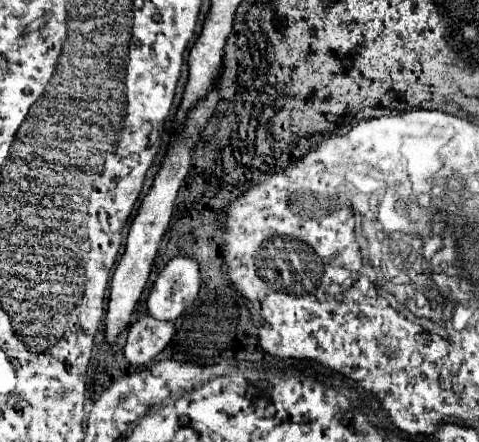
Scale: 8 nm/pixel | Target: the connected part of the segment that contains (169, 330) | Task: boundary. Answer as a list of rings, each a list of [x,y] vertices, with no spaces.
[[[141,315],[137,323],[131,325],[127,343],[125,343],[125,359],[129,365],[143,367],[153,361],[171,341],[175,329],[173,323],[161,323],[151,315]]]

